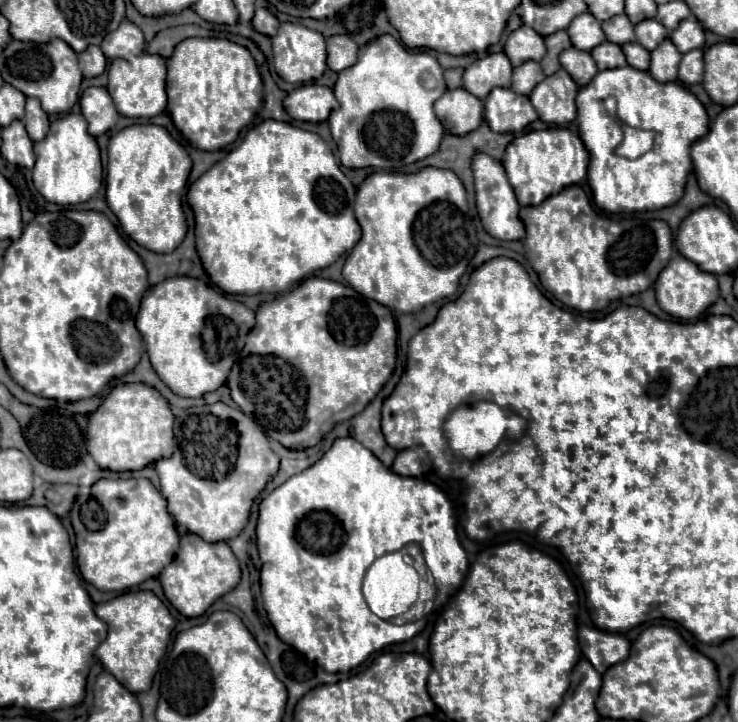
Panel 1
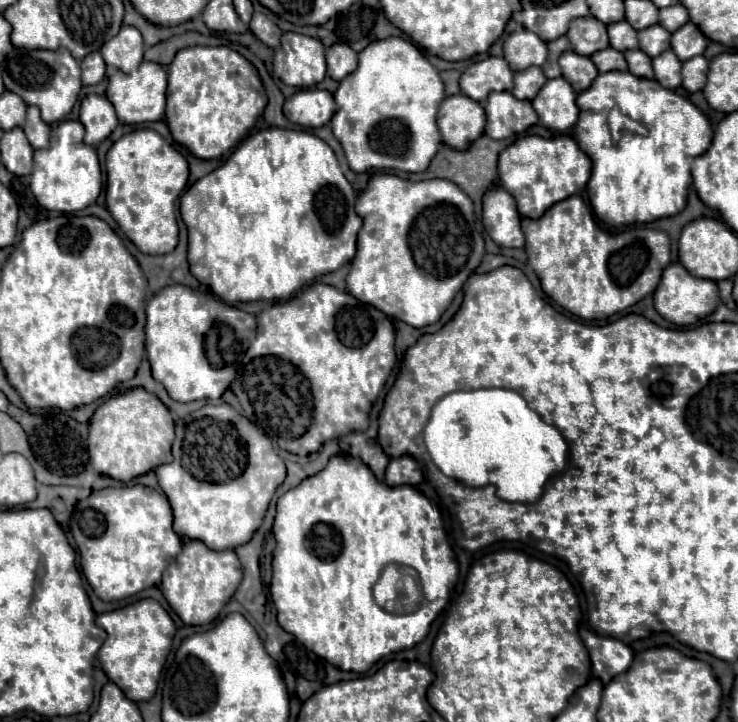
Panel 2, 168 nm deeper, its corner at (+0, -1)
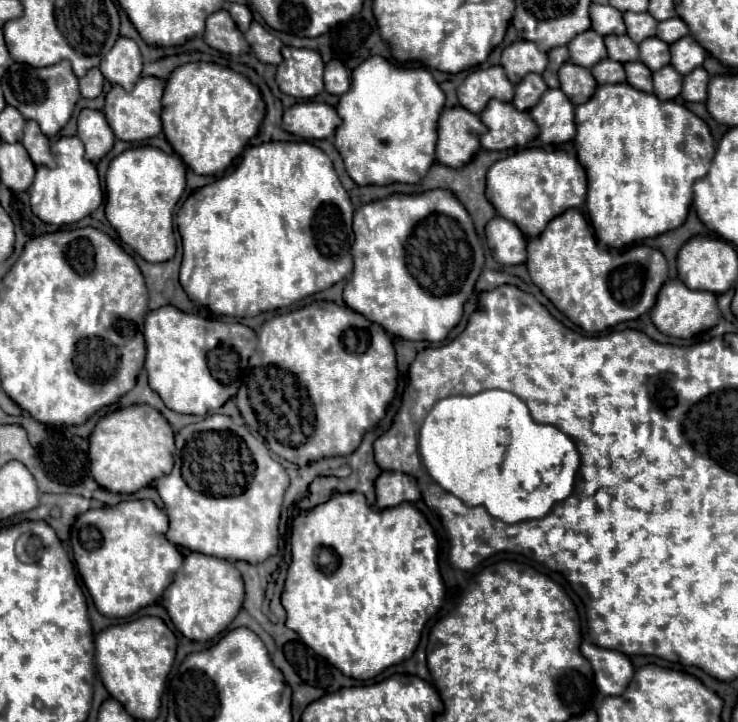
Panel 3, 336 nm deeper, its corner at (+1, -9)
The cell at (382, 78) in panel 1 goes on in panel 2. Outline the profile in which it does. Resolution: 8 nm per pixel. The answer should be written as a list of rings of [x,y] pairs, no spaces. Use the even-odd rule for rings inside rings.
[[[388,37],[382,41],[372,41],[364,51],[358,53],[358,67],[354,73],[340,81],[334,99],[338,107],[346,113],[350,129],[342,135],[340,145],[348,153],[348,165],[352,171],[362,173],[368,169],[398,169],[406,173],[420,173],[428,167],[436,155],[442,139],[436,127],[436,111],[444,99],[444,83],[438,69],[424,57],[424,53],[406,39]]]

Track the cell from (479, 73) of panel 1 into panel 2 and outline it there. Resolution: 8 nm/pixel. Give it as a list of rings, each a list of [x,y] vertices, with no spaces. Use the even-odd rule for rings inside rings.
[[[488,57],[470,65],[460,77],[460,89],[470,99],[484,103],[492,91],[512,91],[512,69],[504,57]]]

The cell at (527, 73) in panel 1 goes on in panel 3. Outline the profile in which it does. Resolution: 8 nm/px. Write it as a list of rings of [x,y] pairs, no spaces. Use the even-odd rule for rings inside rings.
[[[535,73],[525,75],[521,79],[521,83],[515,85],[513,105],[519,111],[529,111],[529,109],[533,109],[539,103],[539,99],[541,99],[541,95],[545,91],[547,91],[547,85],[545,85],[545,81],[543,81],[541,75],[535,75]]]

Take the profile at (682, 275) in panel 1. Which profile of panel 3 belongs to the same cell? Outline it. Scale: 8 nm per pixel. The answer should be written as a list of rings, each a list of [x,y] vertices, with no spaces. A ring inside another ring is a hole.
[[[667,281],[659,291],[655,307],[651,309],[651,321],[665,335],[679,337],[679,339],[691,339],[697,333],[707,331],[717,325],[719,321],[717,297],[711,295],[709,291],[691,291],[681,281]]]

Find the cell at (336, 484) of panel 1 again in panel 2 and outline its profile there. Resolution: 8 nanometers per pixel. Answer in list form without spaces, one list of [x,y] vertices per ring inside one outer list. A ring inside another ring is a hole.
[[[348,453],[332,455],[320,473],[306,477],[298,487],[278,499],[272,533],[276,549],[270,593],[276,613],[280,613],[276,615],[280,627],[294,635],[308,651],[342,671],[364,673],[384,655],[420,643],[428,635],[436,615],[446,607],[458,579],[458,561],[448,545],[438,507],[412,485],[390,487],[378,481],[362,459]],[[360,495],[366,495],[364,503],[356,503]],[[388,563],[410,565],[418,571],[424,599],[416,613],[392,615],[374,603],[372,585]]]

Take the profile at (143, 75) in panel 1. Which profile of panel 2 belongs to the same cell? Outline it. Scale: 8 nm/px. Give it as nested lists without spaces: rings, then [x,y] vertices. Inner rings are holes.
[[[144,61],[136,71],[122,73],[114,71],[108,77],[106,89],[108,101],[114,105],[116,115],[122,123],[146,123],[164,119],[164,101],[166,101],[166,71],[162,65]]]

